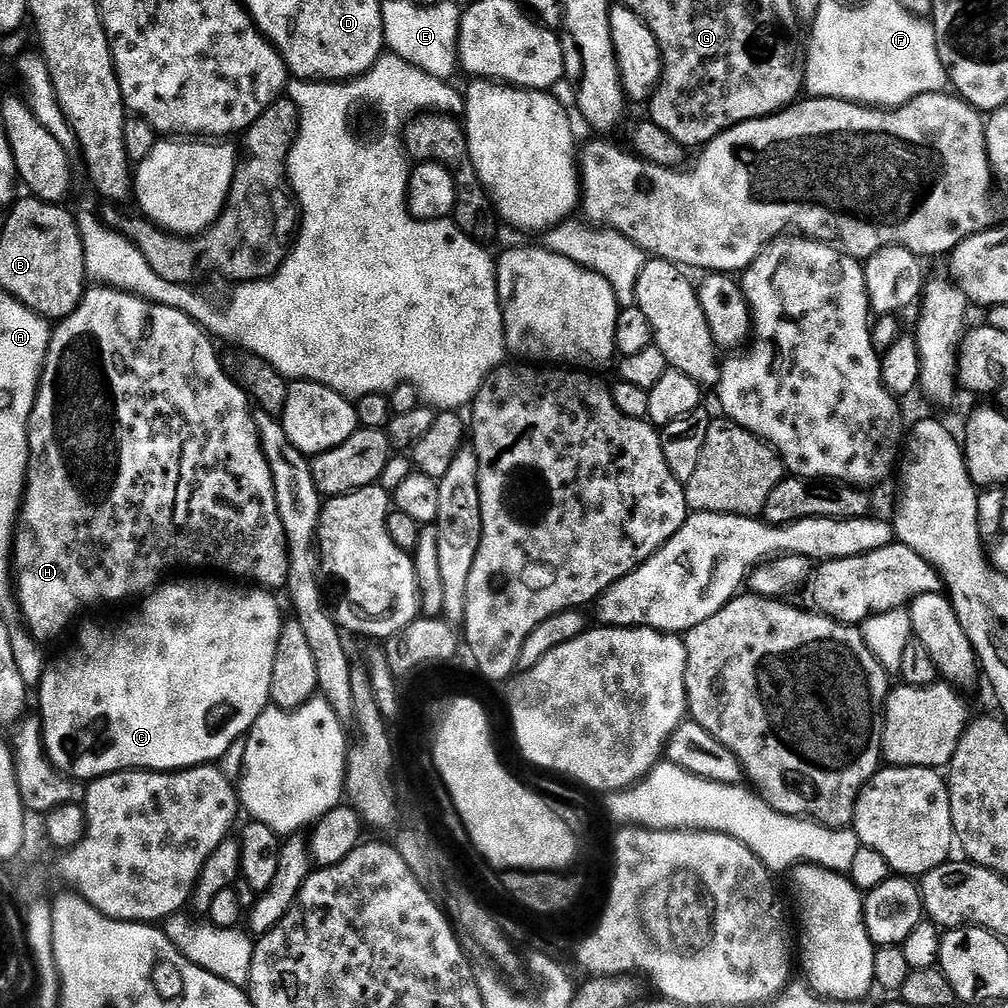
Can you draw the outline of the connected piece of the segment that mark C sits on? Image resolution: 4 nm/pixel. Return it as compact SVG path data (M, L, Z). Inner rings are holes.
M180 578L177 584L161 583L155 592L143 601L140 612L136 612L121 628L107 632L104 628L84 628L76 640L76 649L65 654L61 660L47 665L44 677L40 679L40 709L44 733L44 752L52 765L73 780L91 782L112 772L129 770L151 770L153 772L175 772L181 768L196 768L200 764L219 761L229 750L231 743L240 737L247 737L254 722L269 707L270 674L274 674L274 653L280 637L282 615L271 591L258 586L233 586L216 578Z

